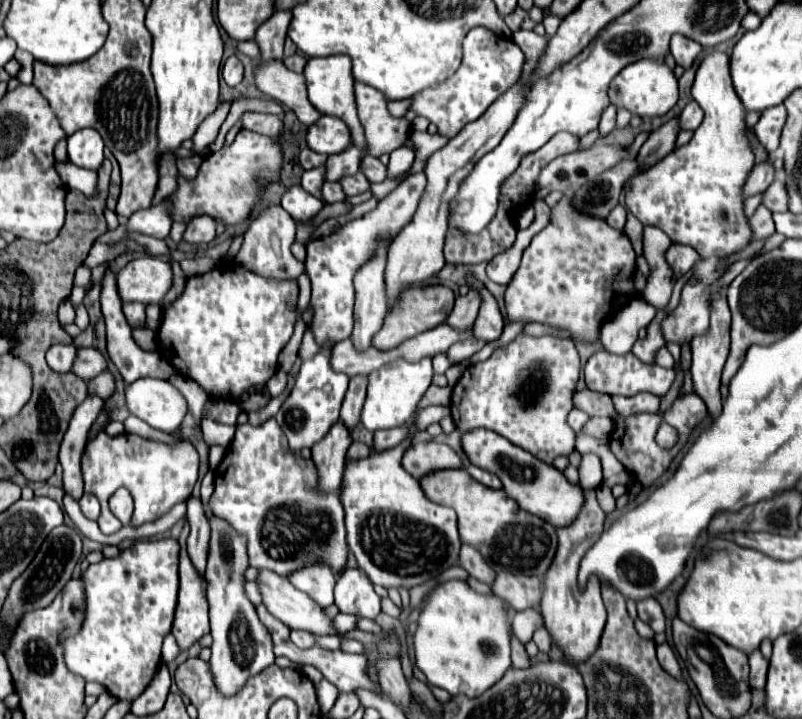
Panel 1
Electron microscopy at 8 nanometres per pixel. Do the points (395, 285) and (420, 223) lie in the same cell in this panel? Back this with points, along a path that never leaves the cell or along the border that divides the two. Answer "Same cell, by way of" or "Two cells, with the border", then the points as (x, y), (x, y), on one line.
Same cell, by way of (395, 275)

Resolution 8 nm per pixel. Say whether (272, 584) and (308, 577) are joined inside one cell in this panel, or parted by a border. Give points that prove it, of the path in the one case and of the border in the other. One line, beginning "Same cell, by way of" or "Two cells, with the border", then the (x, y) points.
Two cells, with the border (288, 577), (290, 583), (295, 588), (306, 592), (313, 600), (316, 600), (316, 603), (322, 604), (323, 608), (325, 608)

